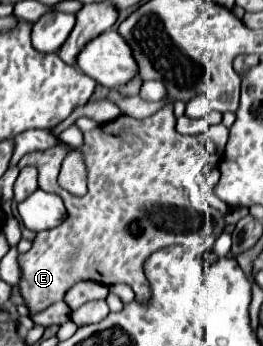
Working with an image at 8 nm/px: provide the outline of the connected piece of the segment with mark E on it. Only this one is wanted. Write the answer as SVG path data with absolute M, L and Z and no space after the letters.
M173 105L141 121L129 115L121 115L111 123L99 125L97 129L85 133L85 145L81 147L85 155L85 165L87 165L87 187L89 187L87 195L83 197L77 197L65 191L57 183L59 165L67 153L65 147L55 145L51 149L25 155L19 161L19 169L27 165L37 167L39 187L43 191L61 195L67 207L65 221L57 225L55 229L39 231L33 247L27 253L19 255L19 265L23 271L23 279L19 285L21 285L21 295L27 301L29 313L31 315L39 313L47 309L49 305L61 301L67 289L75 285L77 281L97 281L107 287L125 283L135 291L135 301L147 303L151 297L151 285L149 285L149 279L145 277L143 263L147 261L151 253L169 245L181 245L187 253L205 255L207 247L213 247L217 237L225 231L223 213L221 213L221 219L205 219L197 209L193 209L194 179L203 180L207 172L210 172L220 161L216 154L207 152L204 146L205 139L207 137L185 137L175 131Z

